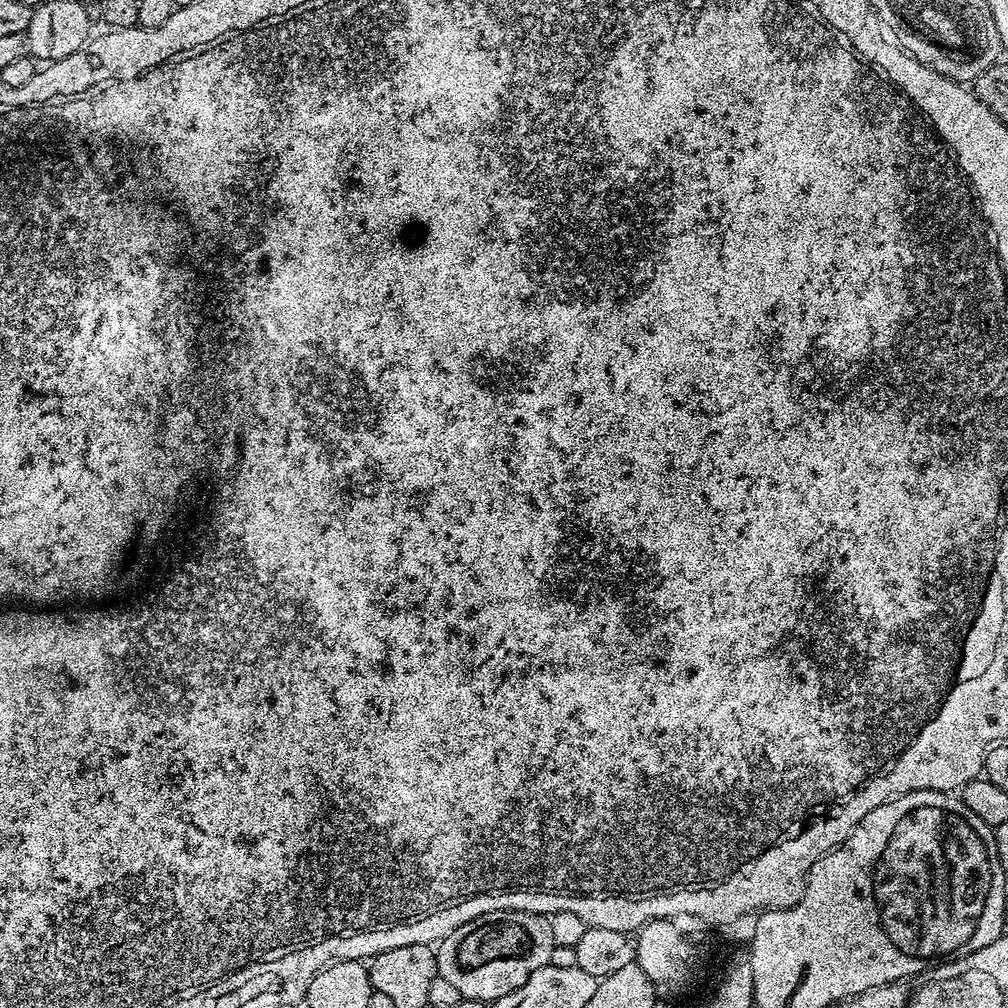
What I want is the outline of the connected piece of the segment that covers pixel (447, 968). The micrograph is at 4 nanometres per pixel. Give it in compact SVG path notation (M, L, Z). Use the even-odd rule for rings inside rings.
M491 912L488 916L477 916L475 920L458 926L458 930L439 941L436 971L454 985L463 999L491 1002L518 990L539 967L550 964L550 954L554 949L556 943L550 934L548 920L543 915L534 912Z

